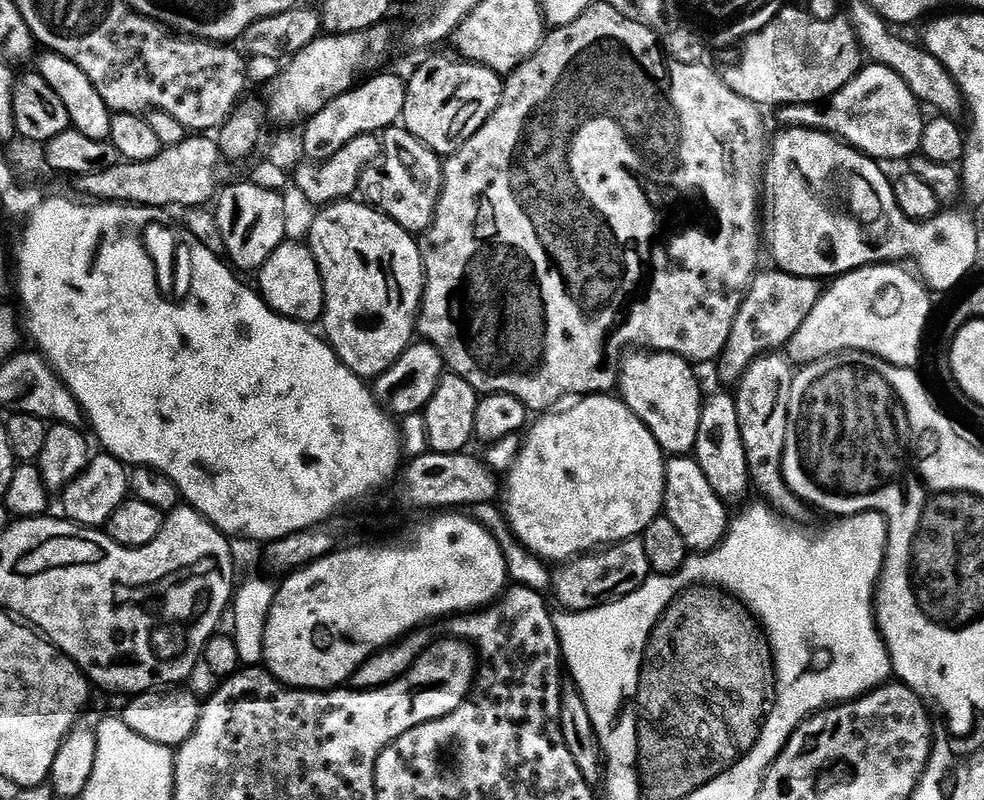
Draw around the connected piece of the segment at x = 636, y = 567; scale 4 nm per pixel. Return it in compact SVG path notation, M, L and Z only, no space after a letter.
M640 538L625 540L619 544L605 547L603 550L585 554L565 563L561 568L564 569L558 574L555 573L554 576L554 590L556 588L561 602L568 610L594 608L613 594L634 592L637 588L647 585L648 576L653 575L652 564L644 549L643 539Z

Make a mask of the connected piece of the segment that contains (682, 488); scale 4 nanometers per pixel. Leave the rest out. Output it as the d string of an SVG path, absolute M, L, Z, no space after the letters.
M680 454L669 459L666 464L666 508L676 529L682 534L689 549L703 554L720 547L730 528L730 519L725 501L714 492L702 466L697 459L688 454Z

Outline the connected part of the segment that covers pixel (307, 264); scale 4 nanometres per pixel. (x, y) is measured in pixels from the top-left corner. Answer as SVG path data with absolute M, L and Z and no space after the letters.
M285 242L280 244L270 254L264 267L259 269L260 285L258 291L264 297L264 301L280 316L296 320L299 324L315 325L324 315L324 276L320 272L320 262L311 247L304 242Z

